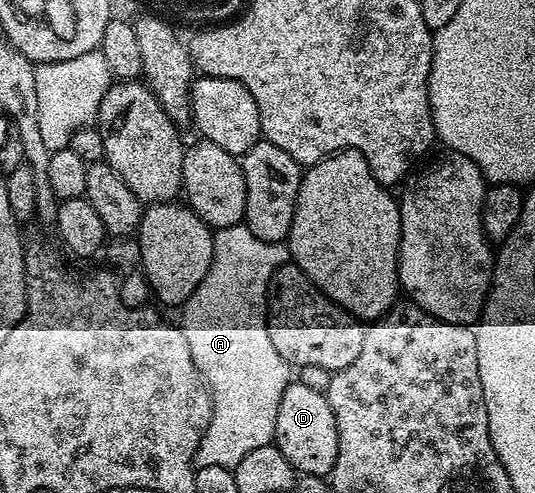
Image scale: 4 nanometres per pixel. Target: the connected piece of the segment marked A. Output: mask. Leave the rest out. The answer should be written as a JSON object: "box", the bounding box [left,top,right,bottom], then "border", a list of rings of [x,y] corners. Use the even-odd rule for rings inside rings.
{"box":[182,223,294,469],"border":[[[243,223],[215,230],[212,234],[210,267],[202,283],[198,283],[182,306],[182,328],[190,347],[190,359],[212,392],[212,418],[196,452],[199,467],[213,465],[232,469],[245,455],[250,455],[250,451],[273,444],[278,403],[282,403],[282,391],[286,391],[293,380],[294,369],[278,351],[274,351],[268,330],[268,284],[276,268],[285,264],[289,257],[287,244],[258,239],[258,235]]]}

